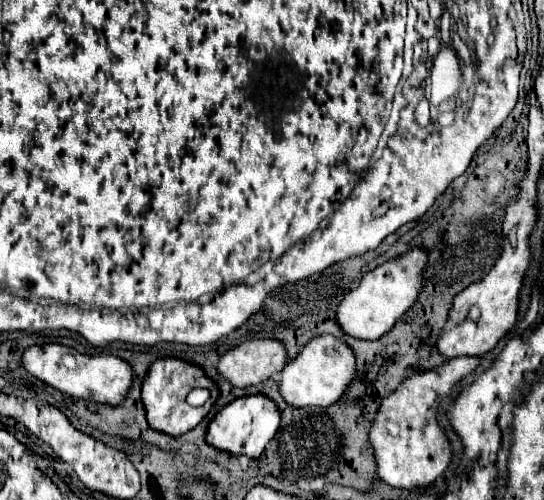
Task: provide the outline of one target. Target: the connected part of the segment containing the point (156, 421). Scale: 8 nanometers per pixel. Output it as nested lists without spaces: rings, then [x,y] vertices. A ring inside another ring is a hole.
[[[158,359],[156,363],[152,363],[144,385],[142,385],[142,401],[146,407],[146,419],[150,423],[152,429],[168,433],[168,435],[184,435],[190,429],[194,429],[200,421],[204,421],[208,417],[208,413],[212,411],[212,407],[216,405],[216,401],[220,399],[220,389],[216,387],[216,383],[204,373],[202,367],[188,363],[184,359]],[[198,387],[208,387],[212,397],[202,405],[202,407],[192,407],[186,397],[192,389]]]

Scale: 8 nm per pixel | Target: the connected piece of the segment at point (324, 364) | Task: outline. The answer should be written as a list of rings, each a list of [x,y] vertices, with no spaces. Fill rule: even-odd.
[[[318,335],[310,339],[310,343],[300,351],[300,355],[284,367],[282,381],[280,381],[280,393],[284,399],[296,407],[330,407],[344,399],[348,385],[356,379],[358,363],[356,353],[352,353],[352,347],[344,341],[336,339],[334,335]]]

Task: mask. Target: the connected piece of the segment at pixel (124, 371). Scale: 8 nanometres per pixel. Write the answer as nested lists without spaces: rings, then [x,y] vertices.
[[[34,345],[24,351],[24,367],[28,373],[38,377],[40,381],[52,385],[54,389],[68,393],[78,399],[90,399],[96,403],[106,405],[122,405],[128,399],[134,369],[120,357],[112,355],[82,355],[76,349],[64,347],[64,345]]]

